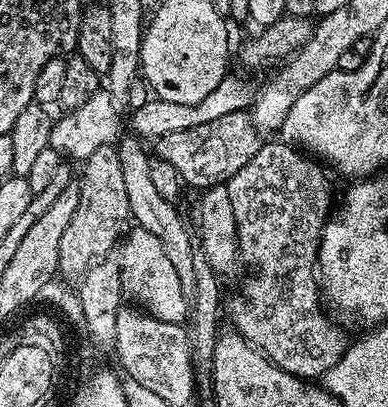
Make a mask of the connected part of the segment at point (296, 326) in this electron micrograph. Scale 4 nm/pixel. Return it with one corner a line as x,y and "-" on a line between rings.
261,143
258,154
254,154
254,158
226,182
228,197
234,202
240,259
243,267
252,271
244,284
244,296
234,297
229,304
227,301
226,312
232,315
231,327
253,348
259,348
267,360
277,368
312,382
322,378
330,366
344,357
350,343
343,330
315,304
316,296
318,300
322,292
318,283
320,233
330,219
332,184
323,172
325,169
315,159
291,144
275,143

